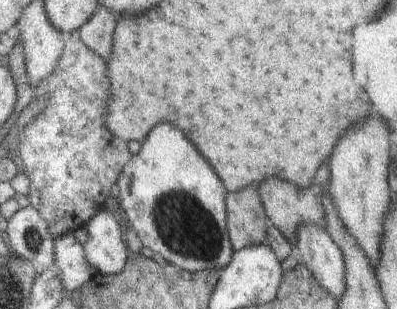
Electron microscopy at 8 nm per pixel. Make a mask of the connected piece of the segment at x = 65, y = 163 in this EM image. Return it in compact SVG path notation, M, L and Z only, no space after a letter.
M71 33L66 36L63 53L61 53L61 57L59 57L59 61L57 61L57 67L55 67L53 75L45 79L45 81L41 81L41 83L34 88L37 100L42 98L45 102L45 107L40 110L36 119L21 129L19 135L17 135L16 154L21 157L21 161L23 161L20 171L21 173L25 173L30 182L30 193L26 197L29 200L30 206L33 207L33 209L37 209L39 215L42 215L43 219L45 219L45 223L47 223L49 233L51 233L53 239L57 239L57 237L61 237L61 235L65 235L65 233L75 233L79 227L83 227L86 223L89 223L89 220L101 209L100 206L110 200L109 197L111 196L112 186L117 183L117 178L120 176L123 166L127 165L134 156L129 151L129 148L127 148L127 142L124 139L115 137L107 127L105 127L105 121L103 121L103 119L105 119L105 113L107 113L107 101L109 101L109 97L111 97L111 95L109 95L109 79L107 79L107 65L105 65L105 63L106 60L99 57L95 51L91 51L91 49L85 47L85 43L81 41L77 33Z

